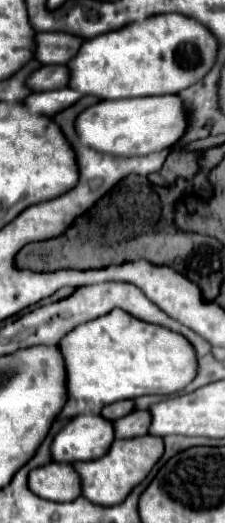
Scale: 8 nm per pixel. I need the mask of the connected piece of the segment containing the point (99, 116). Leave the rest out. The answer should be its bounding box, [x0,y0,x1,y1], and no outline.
[74,95,186,157]

